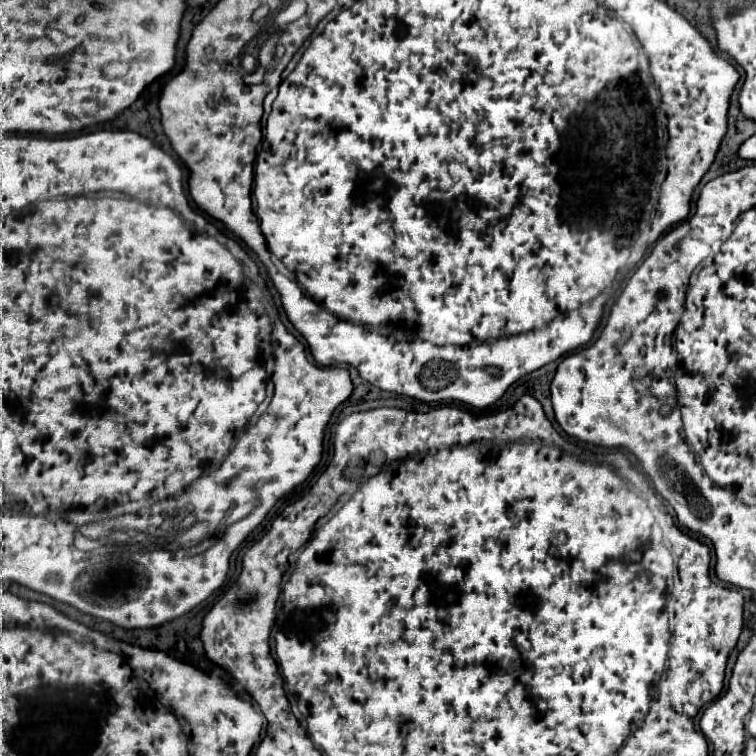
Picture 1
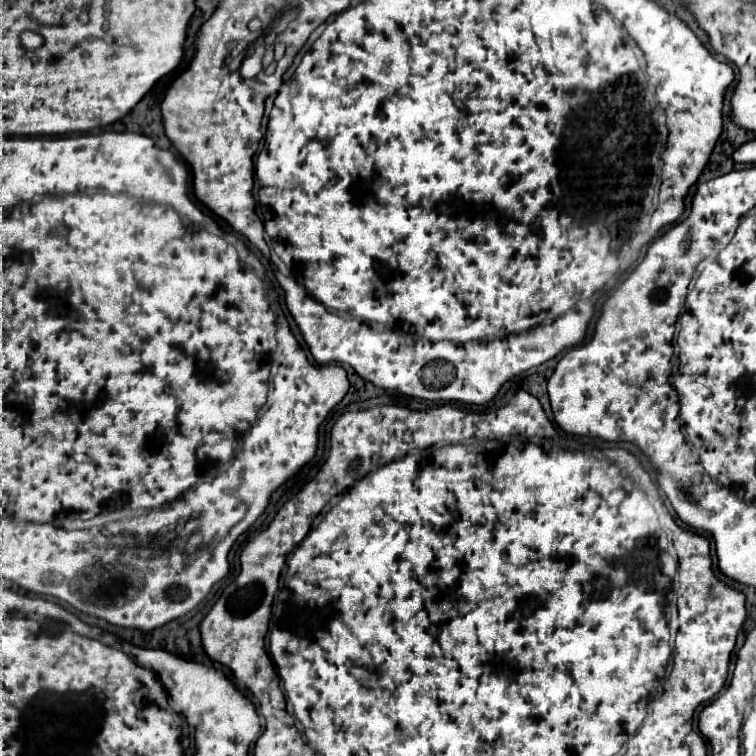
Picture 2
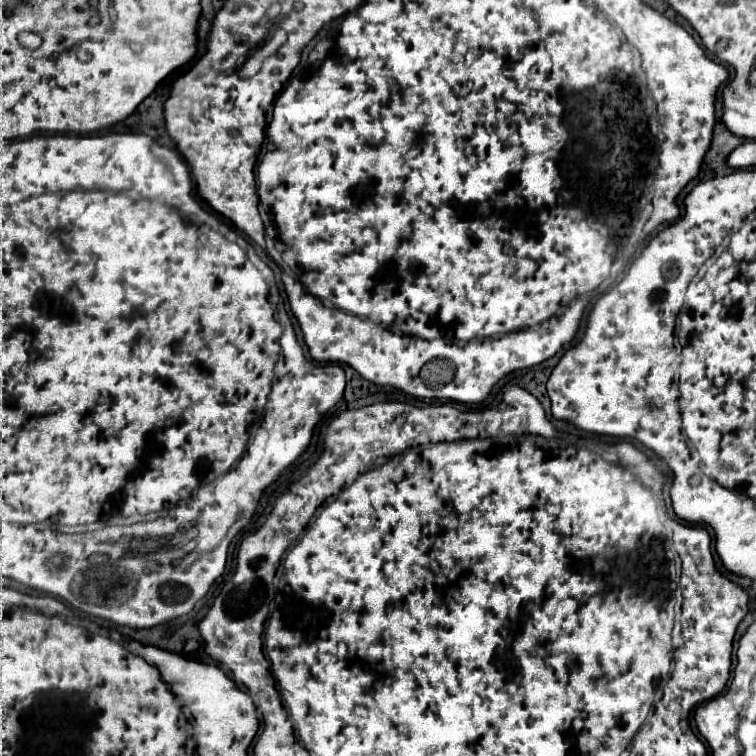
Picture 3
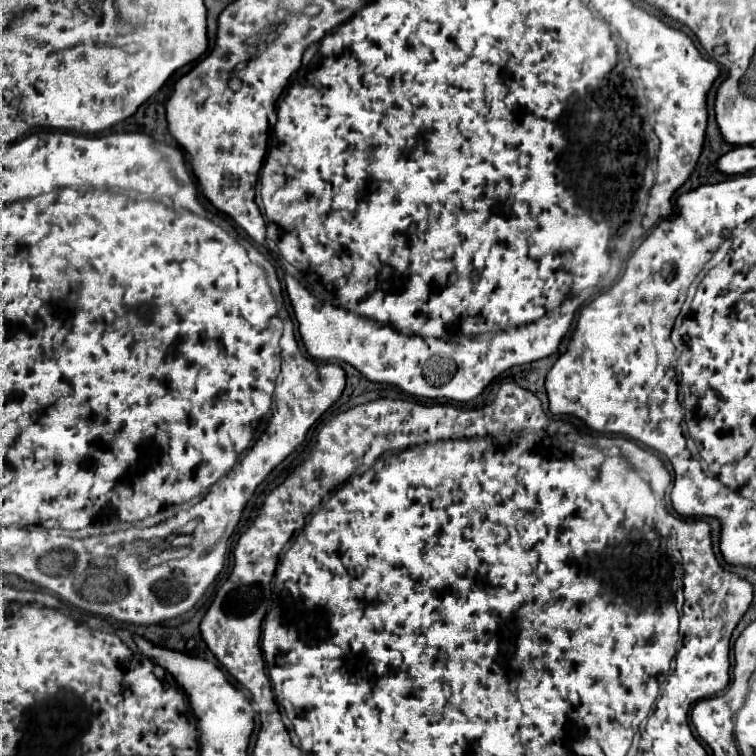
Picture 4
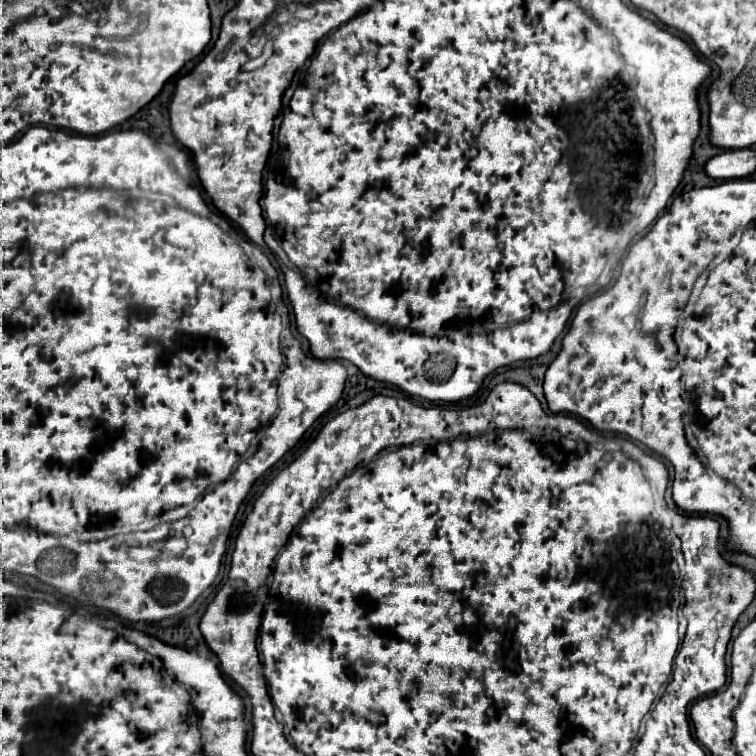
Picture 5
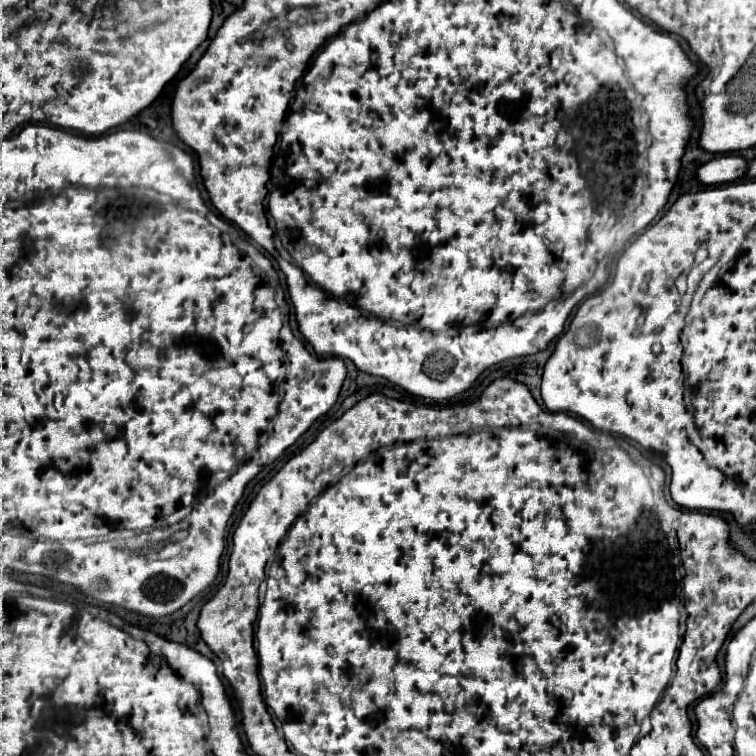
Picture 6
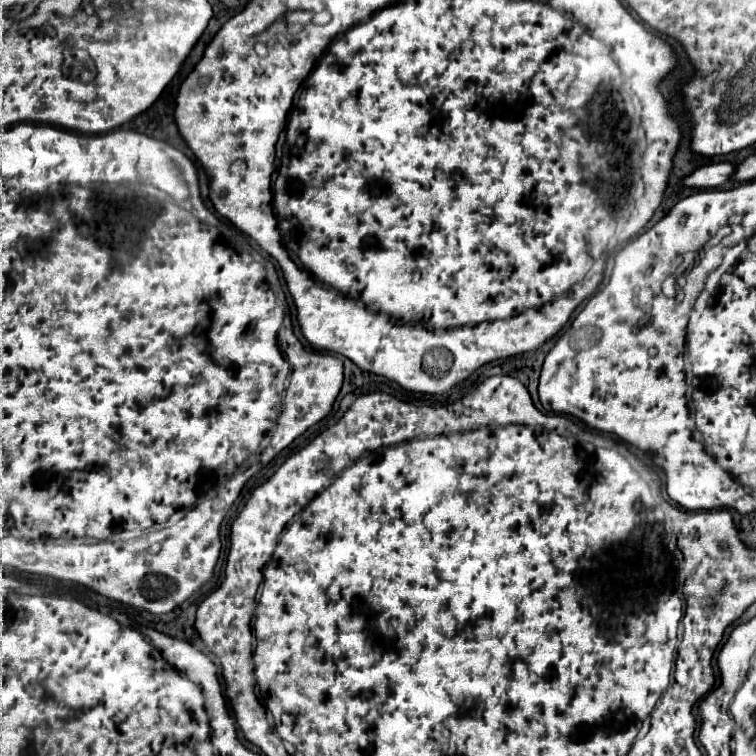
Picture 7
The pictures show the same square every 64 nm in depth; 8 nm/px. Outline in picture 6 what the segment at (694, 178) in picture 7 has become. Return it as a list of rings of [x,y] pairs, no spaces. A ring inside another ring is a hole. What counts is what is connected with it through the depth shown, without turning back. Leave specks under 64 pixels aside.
[[[718,156],[698,168],[698,180],[706,186],[730,184],[744,178],[748,172],[748,160],[744,156]]]

